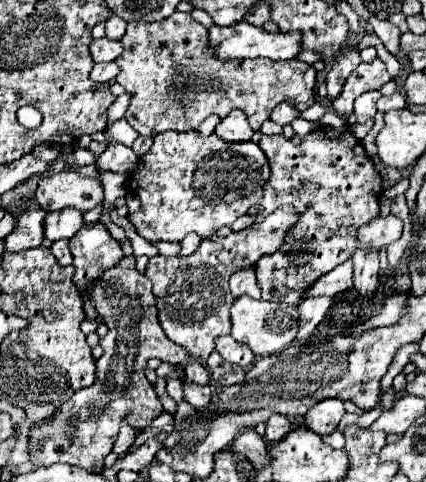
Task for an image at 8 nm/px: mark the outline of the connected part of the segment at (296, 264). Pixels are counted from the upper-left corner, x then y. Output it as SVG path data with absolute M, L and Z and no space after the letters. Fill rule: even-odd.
M321 126L305 136L295 134L293 138L285 138L283 134L271 134L271 136L263 136L259 140L259 146L269 156L269 166L273 168L273 180L265 184L265 196L261 204L250 208L249 215L255 218L255 222L259 222L281 206L293 206L297 210L297 224L289 230L281 250L261 256L261 260L255 264L257 284L261 288L263 300L299 306L305 292L311 288L311 284L317 278L321 278L331 268L351 258L357 246L357 230L381 214L379 212L379 198L383 194L381 178L375 174L373 162L365 154L363 144L355 138L355 134L349 128Z

